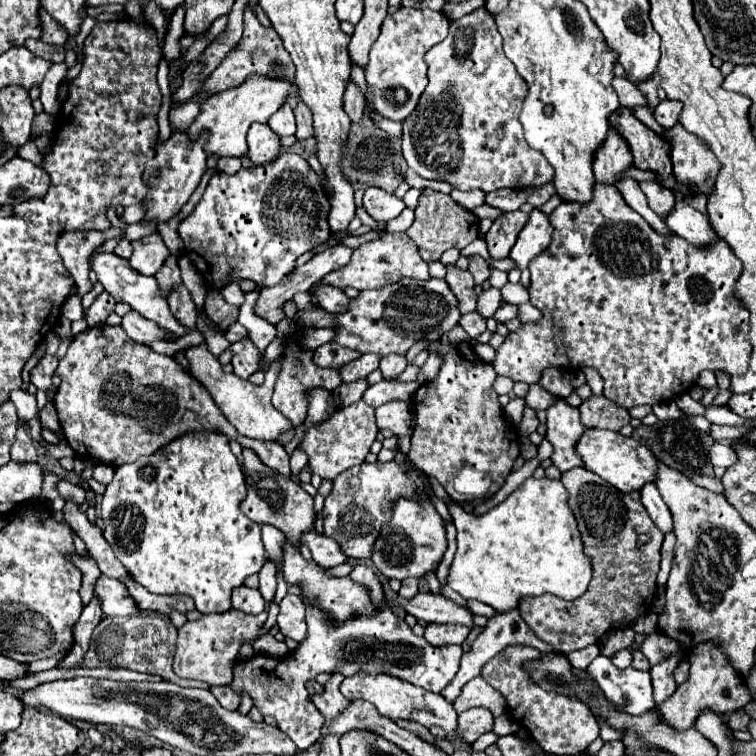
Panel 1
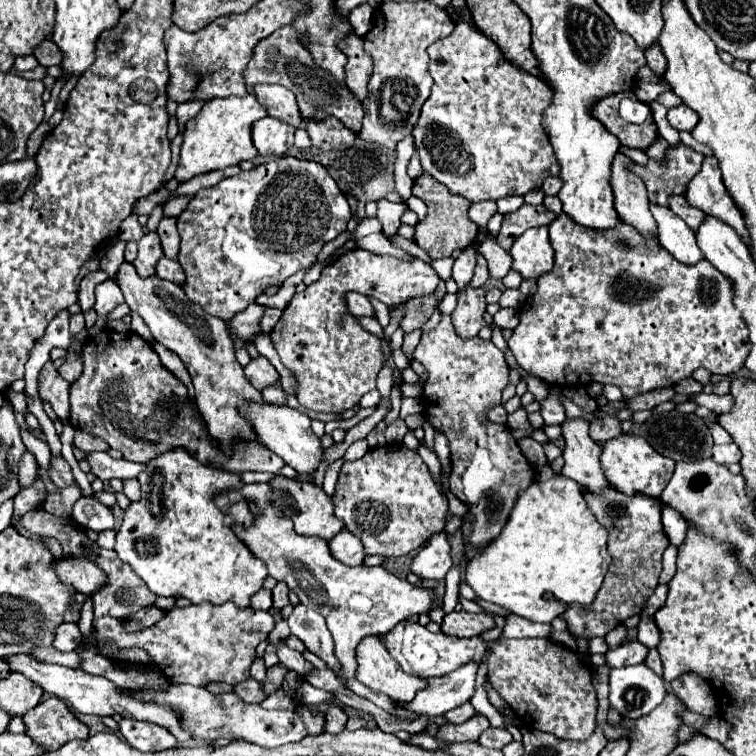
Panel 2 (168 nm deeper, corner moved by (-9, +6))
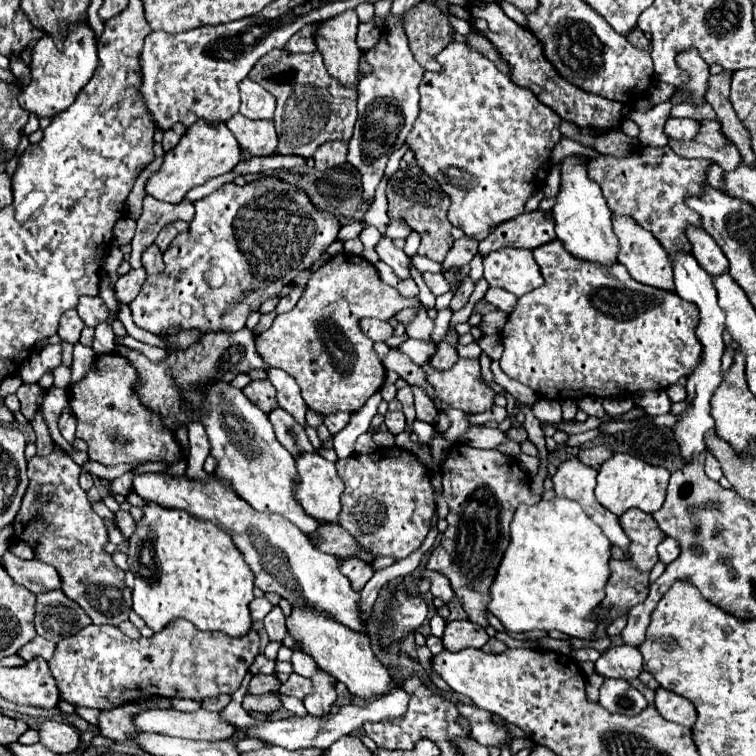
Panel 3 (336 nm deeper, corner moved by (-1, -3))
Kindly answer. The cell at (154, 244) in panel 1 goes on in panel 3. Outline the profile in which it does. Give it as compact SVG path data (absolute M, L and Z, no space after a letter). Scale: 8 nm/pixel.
M139 268L139 270L129 270L125 276L121 276L115 286L113 286L113 292L115 292L115 300L117 304L129 304L141 290L141 284L145 280L145 270Z

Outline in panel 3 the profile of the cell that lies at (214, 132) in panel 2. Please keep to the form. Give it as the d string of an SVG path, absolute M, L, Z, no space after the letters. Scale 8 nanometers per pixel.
M199 120L197 124L187 128L187 132L173 150L165 152L161 168L145 182L145 192L161 202L179 204L191 188L205 184L213 176L231 172L239 164L239 158L241 148L233 134L225 128L225 124L217 124L211 128L207 122Z

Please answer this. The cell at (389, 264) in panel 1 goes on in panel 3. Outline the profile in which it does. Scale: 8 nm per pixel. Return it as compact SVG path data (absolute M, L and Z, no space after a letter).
M341 252L341 254L337 254L337 256L331 256L331 258L309 278L309 286L307 286L305 294L301 296L301 300L295 304L295 308L293 308L291 312L279 314L279 316L273 320L273 324L271 324L269 330L265 330L265 332L261 332L261 334L255 336L255 338L257 338L257 340L255 340L255 348L257 348L259 356L261 356L269 366L281 368L283 372L287 372L289 376L295 378L295 382L297 382L299 388L301 388L301 396L303 396L305 404L307 404L311 410L315 410L317 414L327 416L327 414L335 414L335 412L357 412L357 410L369 400L369 396L373 396L373 394L383 386L383 382L385 382L385 368L383 368L383 364L381 364L381 360L379 360L379 356L377 356L377 352L373 350L373 342L361 332L359 320L361 320L361 318L391 318L391 316L395 316L399 310L411 308L411 306L415 306L415 304L417 304L417 300L413 300L413 298L403 298L395 288L383 284L381 278L379 278L379 274L377 274L377 270L375 270L375 266L369 264L363 256L353 256L353 254Z

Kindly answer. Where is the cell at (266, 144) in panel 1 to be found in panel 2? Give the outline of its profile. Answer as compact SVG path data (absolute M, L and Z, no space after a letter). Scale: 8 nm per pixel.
M259 119L253 123L253 143L263 157L281 157L293 147L295 127L279 119Z

